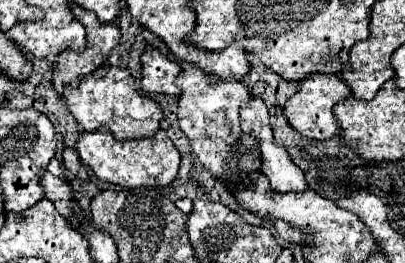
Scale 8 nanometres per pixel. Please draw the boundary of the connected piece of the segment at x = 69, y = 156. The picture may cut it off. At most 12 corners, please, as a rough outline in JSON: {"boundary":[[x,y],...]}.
{"boundary":[[63,150],[63,164],[81,180],[89,178],[75,150]]}

